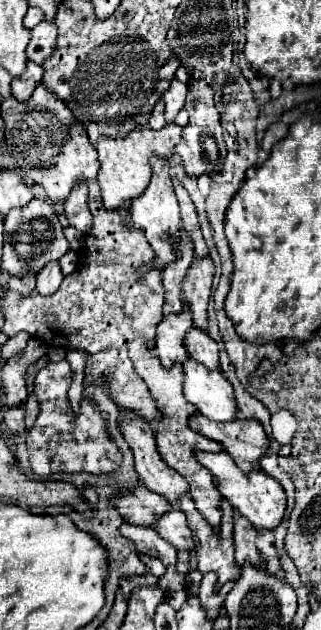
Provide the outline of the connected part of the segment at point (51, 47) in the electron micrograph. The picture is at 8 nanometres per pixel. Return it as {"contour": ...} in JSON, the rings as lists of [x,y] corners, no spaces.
{"contour":[[[41,21],[39,25],[33,27],[33,37],[27,45],[27,57],[37,63],[43,65],[53,53],[55,53],[55,41],[57,41],[57,27],[55,23],[47,23]]]}

